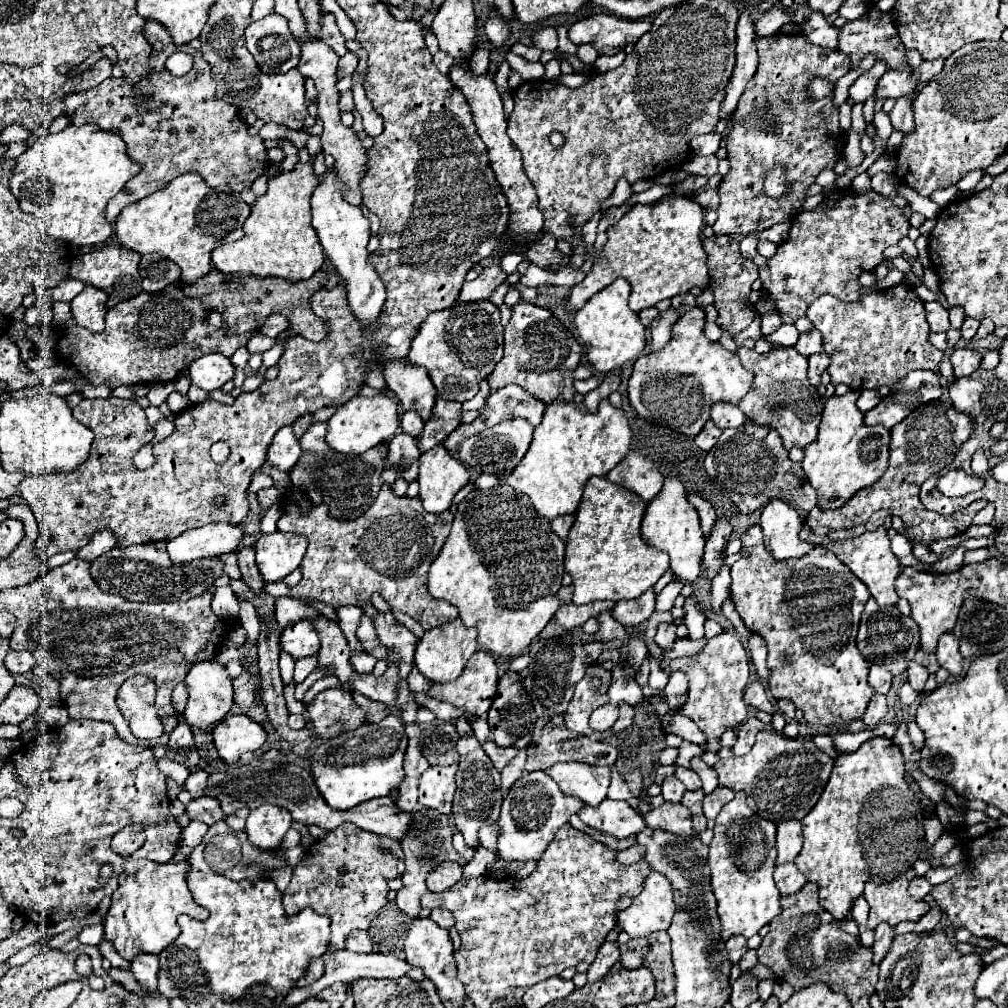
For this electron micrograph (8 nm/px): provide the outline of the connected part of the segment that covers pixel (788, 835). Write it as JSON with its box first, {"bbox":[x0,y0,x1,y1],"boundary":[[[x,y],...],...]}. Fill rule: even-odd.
{"bbox":[777,821,803,863],"boundary":[[[783,821],[777,825],[777,863],[789,863],[803,847],[799,821]]]}

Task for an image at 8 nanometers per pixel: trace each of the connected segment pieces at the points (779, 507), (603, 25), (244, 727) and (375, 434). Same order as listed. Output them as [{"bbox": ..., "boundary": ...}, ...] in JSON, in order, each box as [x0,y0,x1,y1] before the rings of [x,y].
[{"bbox":[759,499,815,559],"boundary":[[[773,499],[763,509],[759,525],[765,535],[765,547],[775,559],[801,557],[815,547],[799,537],[799,531],[803,527],[799,513],[779,499]]]},{"bbox":[569,13,651,55],"boundary":[[[597,13],[573,23],[569,27],[569,39],[575,45],[591,43],[599,51],[599,55],[614,55],[625,45],[637,43],[639,37],[649,29],[651,23],[647,19],[633,21],[607,13]]]},{"bbox":[213,715,265,763],"boundary":[[[231,715],[213,729],[213,743],[225,763],[237,763],[245,751],[257,751],[265,743],[265,729],[245,715]]]},{"bbox":[327,393,399,453],"boundary":[[[379,393],[375,397],[353,397],[337,409],[337,413],[327,421],[327,443],[339,453],[365,453],[367,449],[389,441],[399,427],[397,403]]]}]

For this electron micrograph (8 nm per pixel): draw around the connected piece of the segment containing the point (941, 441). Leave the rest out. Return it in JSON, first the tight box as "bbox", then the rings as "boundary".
{"bbox":[807,401,988,545],"boundary":[[[931,401],[917,407],[913,413],[909,413],[909,417],[905,417],[901,423],[897,423],[891,429],[891,445],[889,445],[891,461],[881,481],[877,481],[869,489],[861,489],[861,493],[857,493],[857,497],[847,501],[841,509],[821,511],[819,507],[815,507],[807,515],[807,525],[811,529],[819,525],[825,525],[831,529],[847,529],[857,523],[865,523],[873,511],[885,509],[889,515],[897,515],[903,519],[907,529],[905,537],[909,541],[921,541],[927,545],[933,539],[945,539],[945,537],[963,533],[971,525],[973,515],[981,511],[988,502],[978,500],[953,515],[939,515],[921,505],[919,487],[921,487],[921,481],[925,481],[925,477],[931,477],[933,471],[941,471],[949,465],[949,461],[953,461],[957,449],[969,439],[971,433],[973,433],[973,419],[967,413],[953,409],[949,403]]]}

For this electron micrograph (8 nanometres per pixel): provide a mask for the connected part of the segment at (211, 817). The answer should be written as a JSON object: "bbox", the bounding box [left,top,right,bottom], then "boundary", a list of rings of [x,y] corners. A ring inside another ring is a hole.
{"bbox":[185,797,225,825],"boundary":[[[201,797],[192,800],[185,809],[185,813],[189,815],[189,819],[203,821],[207,825],[213,825],[221,819],[225,819],[219,801],[215,797]]]}

